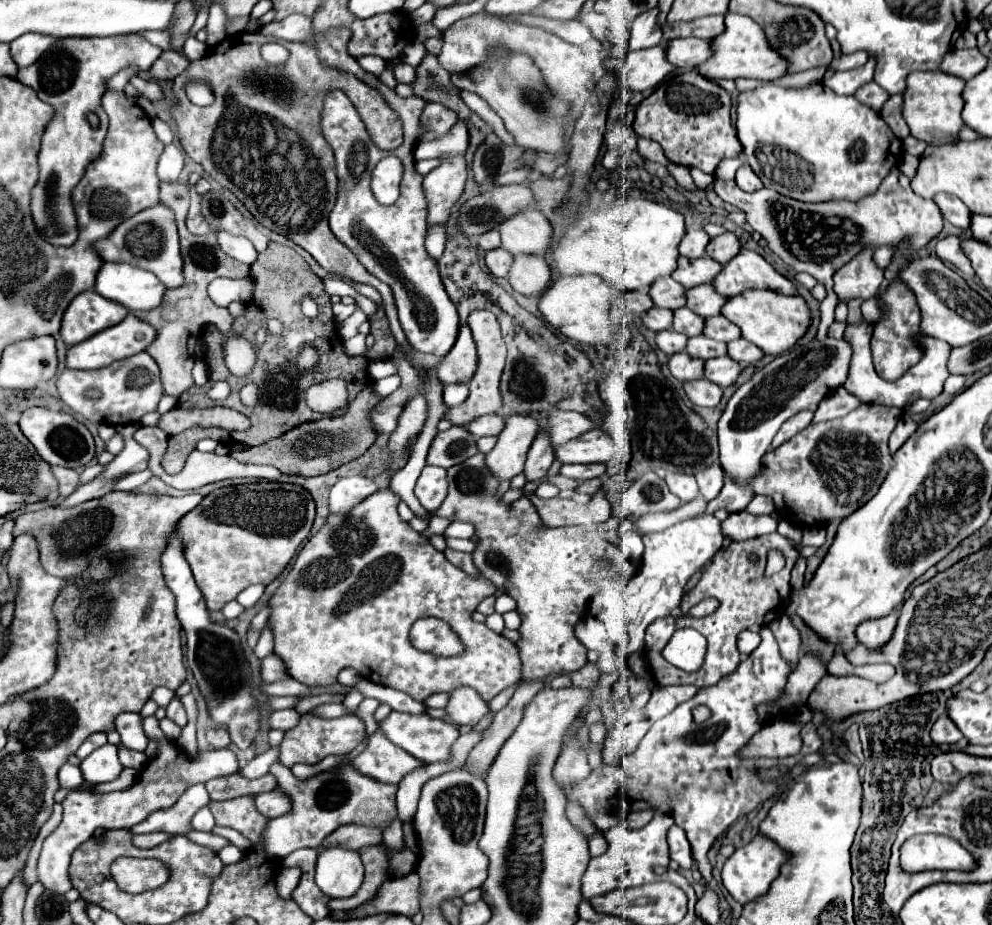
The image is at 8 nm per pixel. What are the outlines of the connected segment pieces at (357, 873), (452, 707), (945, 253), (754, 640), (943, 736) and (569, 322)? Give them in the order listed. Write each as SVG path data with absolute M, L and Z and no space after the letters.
M327 845L319 853L317 877L319 889L329 897L351 897L363 881L363 863L357 851L343 845Z
M457 687L449 693L447 713L457 725L477 725L477 721L489 711L487 703L471 687Z
M947 237L943 241L937 243L937 257L941 261L949 261L953 263L961 273L965 273L967 277L975 277L975 271L971 269L971 261L967 259L967 255L961 249L961 241Z
M745 631L745 633L741 633L741 637L737 639L739 651L741 651L743 655L753 653L753 649L757 649L759 643L761 643L761 635L759 635L759 633L753 633L753 631Z
M941 715L935 721L933 729L931 729L931 739L933 739L935 745L939 745L939 743L957 743L961 737L963 737L961 731L955 727L955 723L947 715Z
M561 275L551 287L547 287L539 295L539 311L543 313L545 321L551 323L555 329L559 329L563 335L587 343L587 345L617 345L627 347L629 345L629 331L617 329L611 331L609 321L609 297L611 289L601 281L597 275Z

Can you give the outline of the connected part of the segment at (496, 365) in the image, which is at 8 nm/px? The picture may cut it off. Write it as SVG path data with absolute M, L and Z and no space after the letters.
M473 311L467 321L475 341L477 351L479 351L479 367L471 379L471 389L469 397L465 403L455 405L455 407L447 407L443 419L451 421L453 425L467 425L469 421L487 415L487 413L497 413L501 409L501 393L499 393L499 379L501 379L501 371L505 367L505 343L499 331L499 323L495 319L493 313L489 311Z

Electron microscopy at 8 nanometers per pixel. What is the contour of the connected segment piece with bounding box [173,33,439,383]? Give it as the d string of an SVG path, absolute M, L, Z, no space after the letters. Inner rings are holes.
M253 33L227 37L217 45L217 51L193 61L185 73L175 77L173 91L179 99L179 107L173 109L173 117L177 121L181 147L193 161L201 163L221 187L229 189L261 225L301 245L325 271L375 287L383 297L397 351L411 357L411 365L423 383L425 375L435 375L439 359L431 353L419 353L409 345L401 331L389 285L369 275L355 255L341 257L341 241L337 241L327 225L327 217L337 199L337 177L333 171L333 151L319 129L321 101L325 93L331 91L325 89L325 73L285 73L285 65L277 69L265 65L259 49L267 41L277 39ZM189 81L205 81L215 101L207 107L193 105L185 95ZM285 81L301 81L301 85L293 85L293 89L309 89L309 97L285 97ZM277 137L291 143L293 149L277 149Z

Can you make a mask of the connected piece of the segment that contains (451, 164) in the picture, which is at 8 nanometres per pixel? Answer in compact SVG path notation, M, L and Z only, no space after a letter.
M443 155L441 165L423 177L423 191L427 197L427 223L445 223L451 207L463 193L467 179L463 155Z

